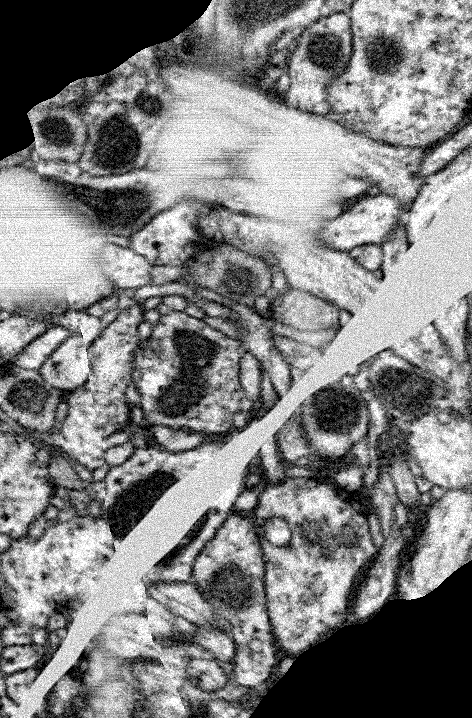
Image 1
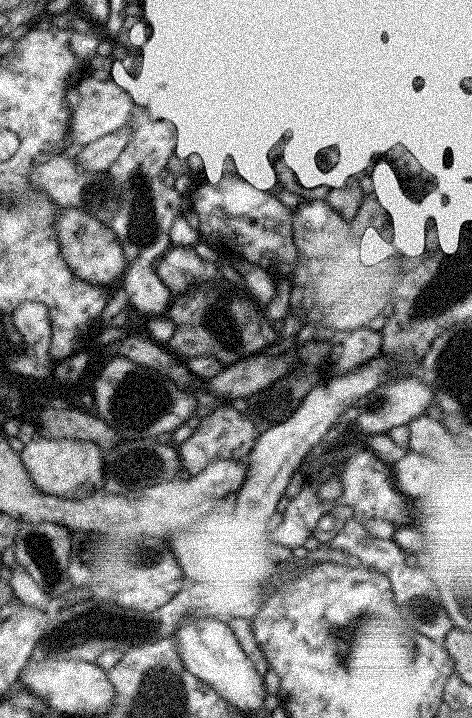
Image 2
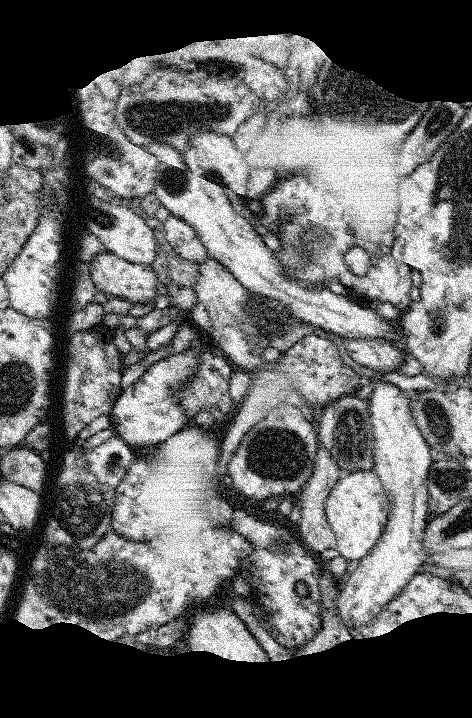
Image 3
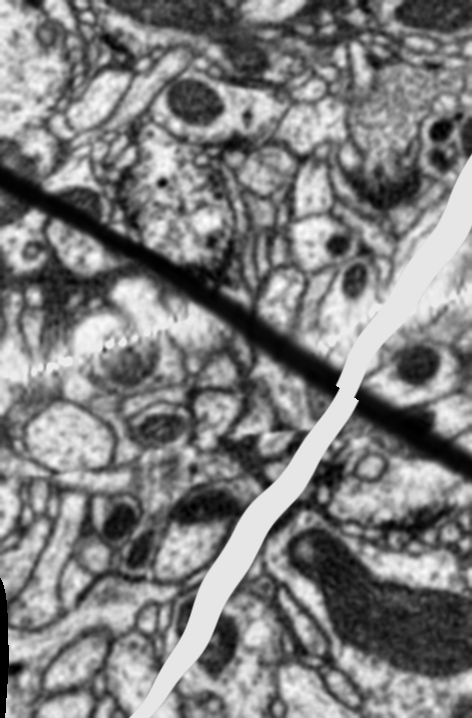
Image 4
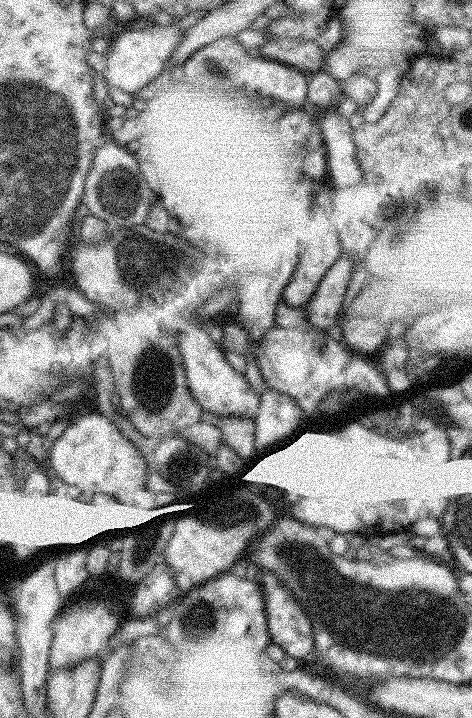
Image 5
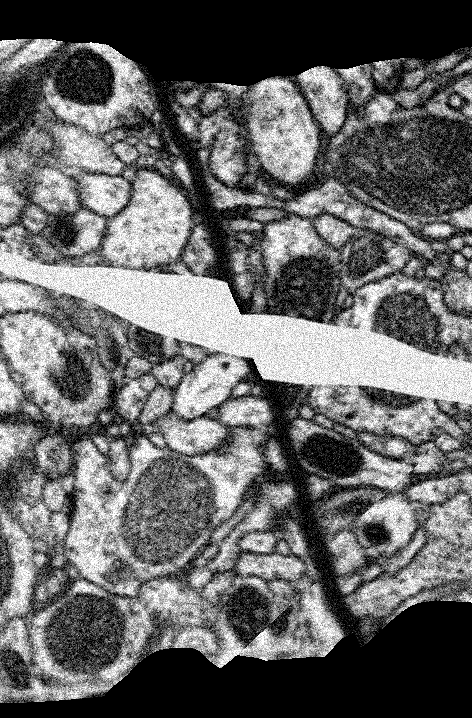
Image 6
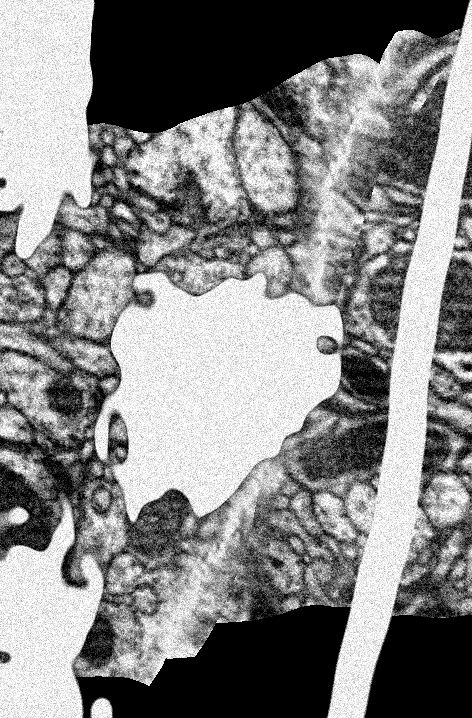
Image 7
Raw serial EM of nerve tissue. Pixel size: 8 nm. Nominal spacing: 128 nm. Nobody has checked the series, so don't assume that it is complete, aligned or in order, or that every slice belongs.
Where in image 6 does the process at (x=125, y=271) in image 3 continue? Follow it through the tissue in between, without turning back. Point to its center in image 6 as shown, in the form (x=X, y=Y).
(x=302, y=278)

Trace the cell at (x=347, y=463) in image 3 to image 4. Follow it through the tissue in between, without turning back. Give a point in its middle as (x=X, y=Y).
(x=169, y=426)

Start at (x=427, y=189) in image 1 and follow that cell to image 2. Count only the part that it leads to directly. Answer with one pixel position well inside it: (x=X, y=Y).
(x=208, y=648)

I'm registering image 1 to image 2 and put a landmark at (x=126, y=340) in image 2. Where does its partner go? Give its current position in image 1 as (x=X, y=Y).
(x=284, y=454)

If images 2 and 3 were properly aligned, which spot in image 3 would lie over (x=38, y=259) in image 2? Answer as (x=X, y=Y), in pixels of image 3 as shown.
(x=151, y=571)

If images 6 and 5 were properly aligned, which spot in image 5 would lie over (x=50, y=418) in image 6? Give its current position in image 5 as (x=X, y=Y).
(x=279, y=537)

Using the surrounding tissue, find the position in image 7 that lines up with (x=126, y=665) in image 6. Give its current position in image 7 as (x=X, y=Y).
(x=128, y=668)

